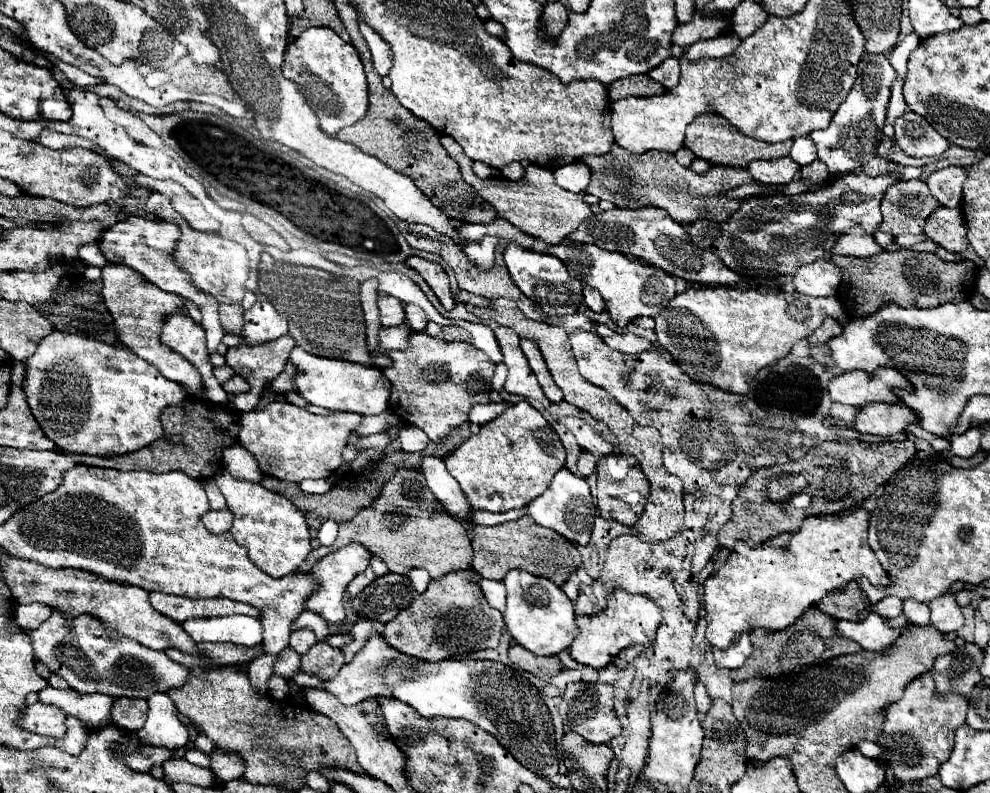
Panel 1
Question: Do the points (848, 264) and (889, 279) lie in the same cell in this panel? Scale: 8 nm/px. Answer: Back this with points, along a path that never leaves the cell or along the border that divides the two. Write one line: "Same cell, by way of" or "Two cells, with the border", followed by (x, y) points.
Same cell, by way of (872, 279)

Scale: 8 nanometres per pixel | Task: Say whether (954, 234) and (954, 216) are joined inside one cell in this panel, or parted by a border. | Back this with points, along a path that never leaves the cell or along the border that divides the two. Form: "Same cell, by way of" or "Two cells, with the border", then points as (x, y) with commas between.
Same cell, by way of (955, 225)

